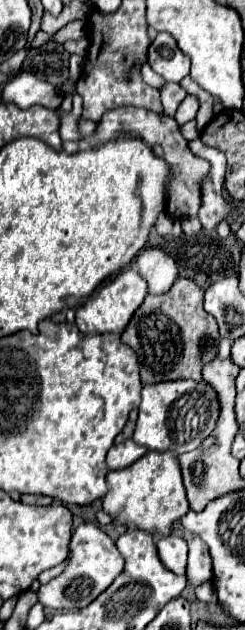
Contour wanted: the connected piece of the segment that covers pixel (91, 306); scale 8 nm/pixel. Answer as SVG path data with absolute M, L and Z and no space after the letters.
M131 267L123 269L113 281L99 287L93 293L93 297L77 309L79 331L85 335L95 335L95 333L117 333L117 335L121 335L125 331L125 327L129 325L129 319L133 317L133 313L141 307L145 295L147 295L145 279Z

